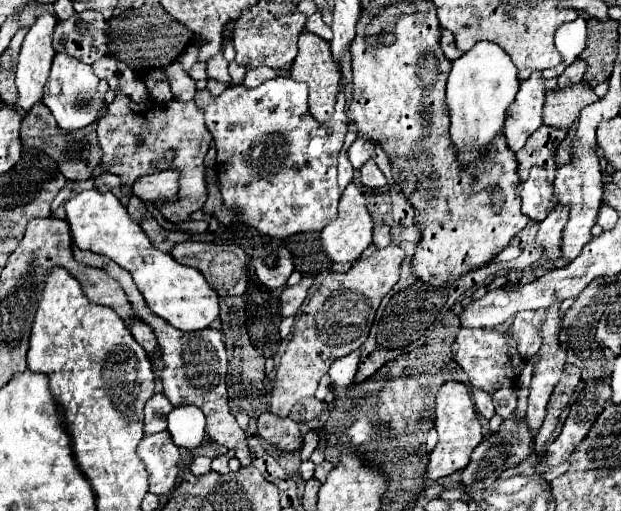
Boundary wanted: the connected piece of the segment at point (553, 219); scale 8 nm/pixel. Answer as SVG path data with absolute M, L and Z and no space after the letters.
M555 207L545 221L539 223L539 231L535 237L535 243L543 249L543 253L549 257L557 257L561 253L561 231L565 227L565 207Z

